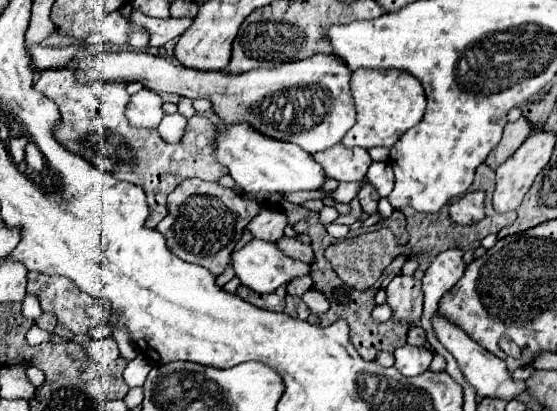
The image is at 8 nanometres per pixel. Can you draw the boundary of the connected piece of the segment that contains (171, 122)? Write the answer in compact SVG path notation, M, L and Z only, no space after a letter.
M178 112L170 114L170 116L164 116L162 122L158 124L158 132L166 142L180 142L180 138L184 134L184 128L186 128L186 118L180 116Z

